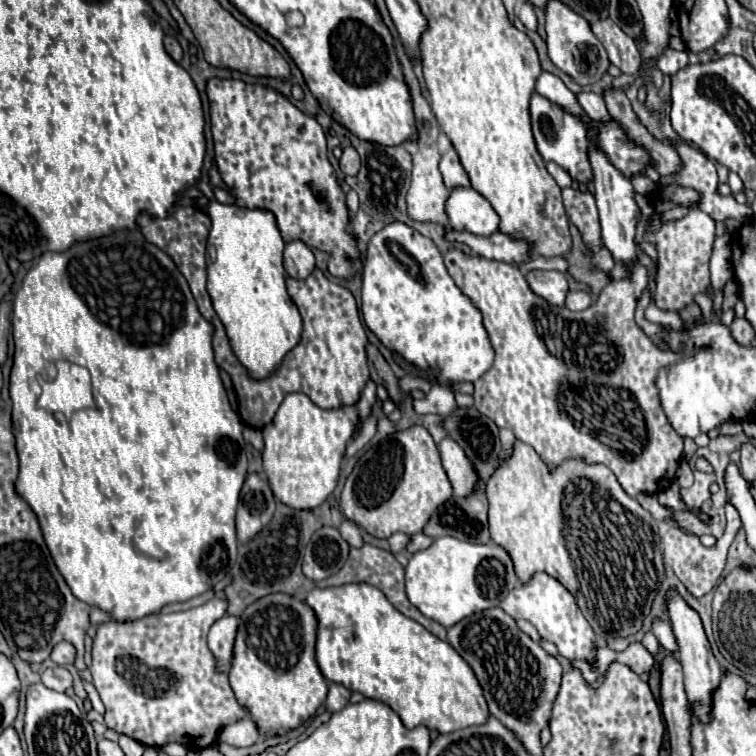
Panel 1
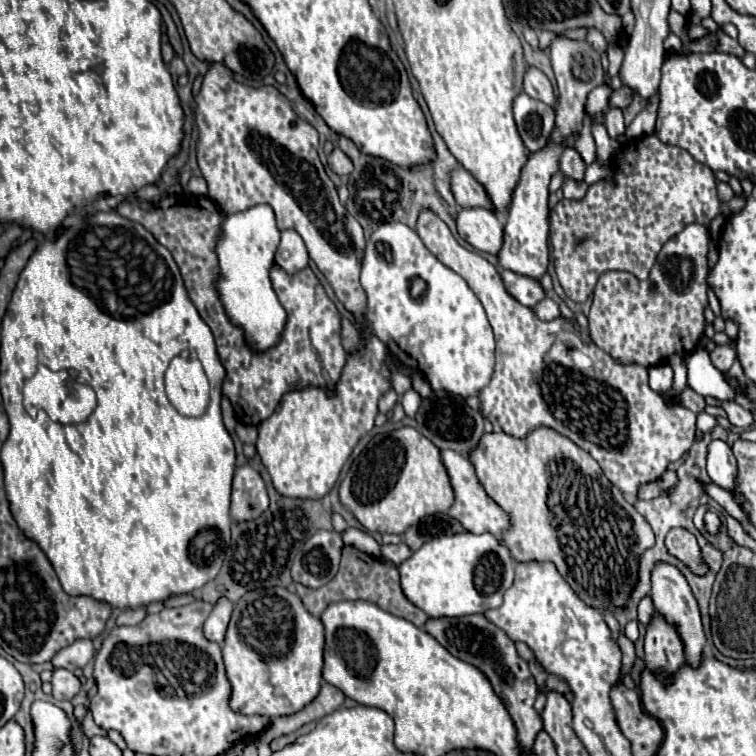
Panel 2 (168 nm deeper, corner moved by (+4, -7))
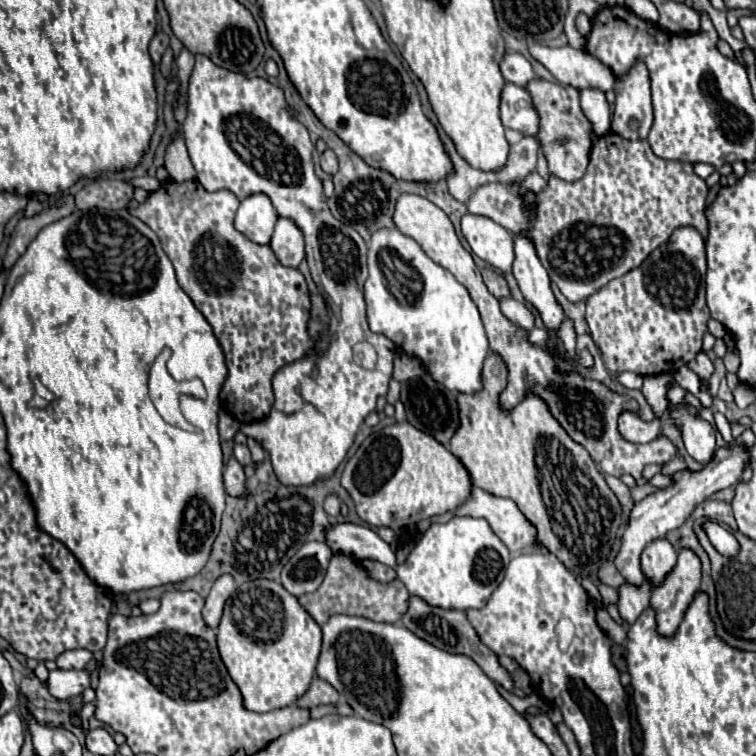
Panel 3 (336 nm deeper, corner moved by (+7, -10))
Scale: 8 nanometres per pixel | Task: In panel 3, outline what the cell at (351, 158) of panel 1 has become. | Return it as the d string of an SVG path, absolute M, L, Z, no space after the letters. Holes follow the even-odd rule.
M325 149L321 153L321 169L325 173L329 173L329 175L333 175L337 171L337 157L335 157L335 153L331 149Z

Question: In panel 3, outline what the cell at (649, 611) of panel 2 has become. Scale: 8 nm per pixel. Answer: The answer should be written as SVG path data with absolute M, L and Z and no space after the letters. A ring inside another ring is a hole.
M745 429L737 439L733 439L729 445L723 445L715 451L713 459L703 465L699 471L691 471L691 469L683 469L671 475L671 483L667 487L661 487L659 491L647 495L645 499L637 501L629 513L629 521L623 529L623 535L619 537L619 553L615 555L613 563L617 567L617 571L631 581L633 585L641 585L643 581L643 571L639 565L639 555L645 549L645 545L649 545L653 539L663 537L667 531L679 529L695 511L695 507L699 503L703 503L707 497L711 497L713 493L727 489L731 485L737 485L741 481L743 469L751 465L751 455L749 455L749 447L753 447L755 443L755 435L751 429Z

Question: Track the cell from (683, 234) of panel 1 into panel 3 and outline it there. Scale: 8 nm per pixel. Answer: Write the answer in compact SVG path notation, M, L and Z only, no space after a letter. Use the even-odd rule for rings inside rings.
M677 227L677 231L673 231L673 235L669 237L667 243L663 243L661 247L657 247L643 263L641 267L625 273L619 279L613 279L611 283L607 283L605 287L601 287L595 295L597 297L589 297L587 299L587 323L591 329L591 337L595 341L595 345L599 347L601 355L603 355L603 363L611 373L621 373L621 371L633 371L637 375L657 375L657 373L675 373L681 365L687 365L699 351L701 351L701 343L703 343L703 335L707 331L707 321L709 321L709 309L705 303L705 271L707 271L707 261L705 261L705 239L699 235L699 231L695 227Z

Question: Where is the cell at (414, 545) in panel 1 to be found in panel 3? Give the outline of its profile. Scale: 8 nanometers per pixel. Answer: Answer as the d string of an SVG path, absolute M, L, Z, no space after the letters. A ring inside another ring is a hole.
M335 523L325 529L325 543L333 553L351 555L353 559L375 559L383 565L395 567L395 555L391 547L367 525Z

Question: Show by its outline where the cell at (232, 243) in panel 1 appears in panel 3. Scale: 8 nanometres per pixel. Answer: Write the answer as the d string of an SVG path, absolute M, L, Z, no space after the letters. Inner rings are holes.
M249 195L241 201L237 209L235 227L251 241L259 245L267 245L273 235L277 217L279 215L267 195Z

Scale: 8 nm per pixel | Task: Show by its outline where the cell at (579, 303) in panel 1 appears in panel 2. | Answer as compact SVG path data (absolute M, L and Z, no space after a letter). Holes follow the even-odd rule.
M552 298L542 300L542 302L536 304L532 310L538 314L540 320L554 320L554 318L560 316L560 308L558 308L558 304L556 304Z

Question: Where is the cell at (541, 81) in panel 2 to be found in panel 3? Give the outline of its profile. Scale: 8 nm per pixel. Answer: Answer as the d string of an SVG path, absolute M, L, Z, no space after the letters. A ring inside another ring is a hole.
M507 51L499 63L499 69L501 69L501 75L505 77L505 81L521 85L521 87L525 87L525 83L531 81L535 75L531 69L531 63L521 53Z

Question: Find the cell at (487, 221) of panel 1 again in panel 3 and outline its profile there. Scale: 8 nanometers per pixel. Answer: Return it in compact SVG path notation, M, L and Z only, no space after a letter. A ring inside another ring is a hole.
M467 213L461 219L461 231L479 259L501 269L503 273L511 271L515 251L513 251L513 237L505 227L497 225L489 217Z

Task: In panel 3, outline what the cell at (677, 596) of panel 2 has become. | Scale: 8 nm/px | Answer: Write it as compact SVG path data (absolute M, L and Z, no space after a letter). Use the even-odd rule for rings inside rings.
M665 537L649 543L641 553L641 569L645 577L653 581L653 585L659 585L665 579L665 575L673 569L675 561L677 551Z

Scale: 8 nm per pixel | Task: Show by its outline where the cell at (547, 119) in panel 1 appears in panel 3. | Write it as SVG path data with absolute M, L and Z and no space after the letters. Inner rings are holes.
M505 83L501 91L501 121L505 127L525 135L537 135L539 115L531 103L529 93L515 83Z

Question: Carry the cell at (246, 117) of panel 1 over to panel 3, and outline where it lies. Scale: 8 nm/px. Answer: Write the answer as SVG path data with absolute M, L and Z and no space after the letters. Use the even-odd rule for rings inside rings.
M195 55L195 67L189 77L187 89L187 117L181 125L183 137L187 143L189 159L197 171L197 181L207 191L229 189L239 199L245 199L251 193L265 193L281 217L289 217L305 235L305 253L311 277L325 299L329 329L323 339L317 339L315 345L307 351L303 359L287 363L273 377L275 403L269 413L259 423L241 425L241 431L247 437L257 439L271 457L275 475L285 485L313 485L317 479L331 475L337 465L345 459L355 433L359 431L365 417L375 411L375 401L381 391L387 391L393 371L395 345L385 335L377 335L369 329L365 317L365 297L363 283L367 279L367 245L363 237L351 227L337 221L327 203L323 201L323 185L315 175L311 153L315 145L309 139L305 125L293 119L287 111L283 91L261 77L245 77L243 73L233 73L229 69L217 67L207 55ZM367 343L373 347L375 363L363 365L355 355L355 345Z

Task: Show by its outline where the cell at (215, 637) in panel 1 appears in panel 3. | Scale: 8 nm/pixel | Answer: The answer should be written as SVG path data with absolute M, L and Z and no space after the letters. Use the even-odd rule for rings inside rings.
M221 575L213 583L213 587L205 599L205 609L203 609L203 619L207 621L209 627L219 625L221 615L223 615L223 605L227 601L227 597L231 597L233 591L235 591L235 581L231 575Z

